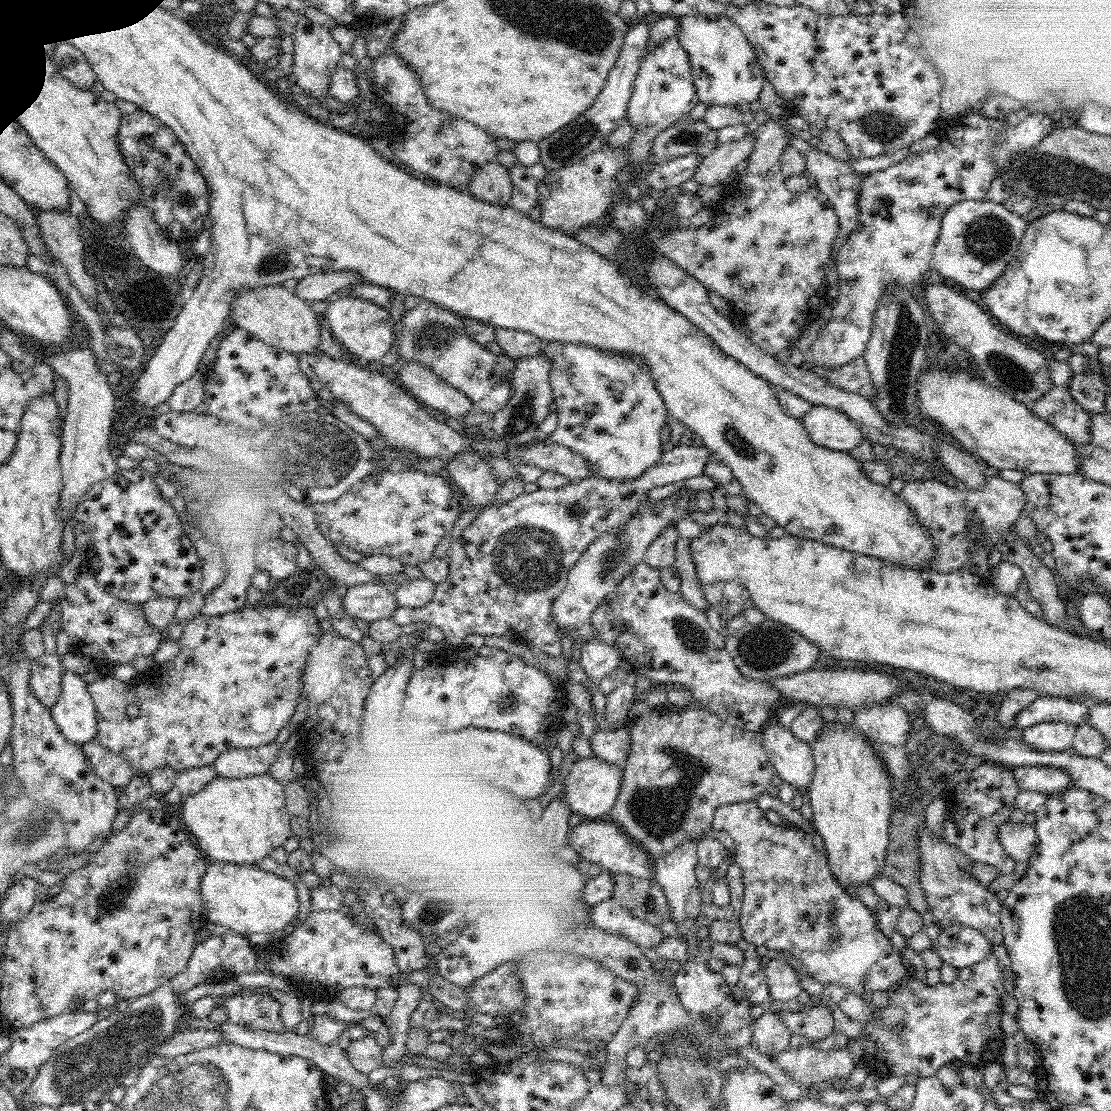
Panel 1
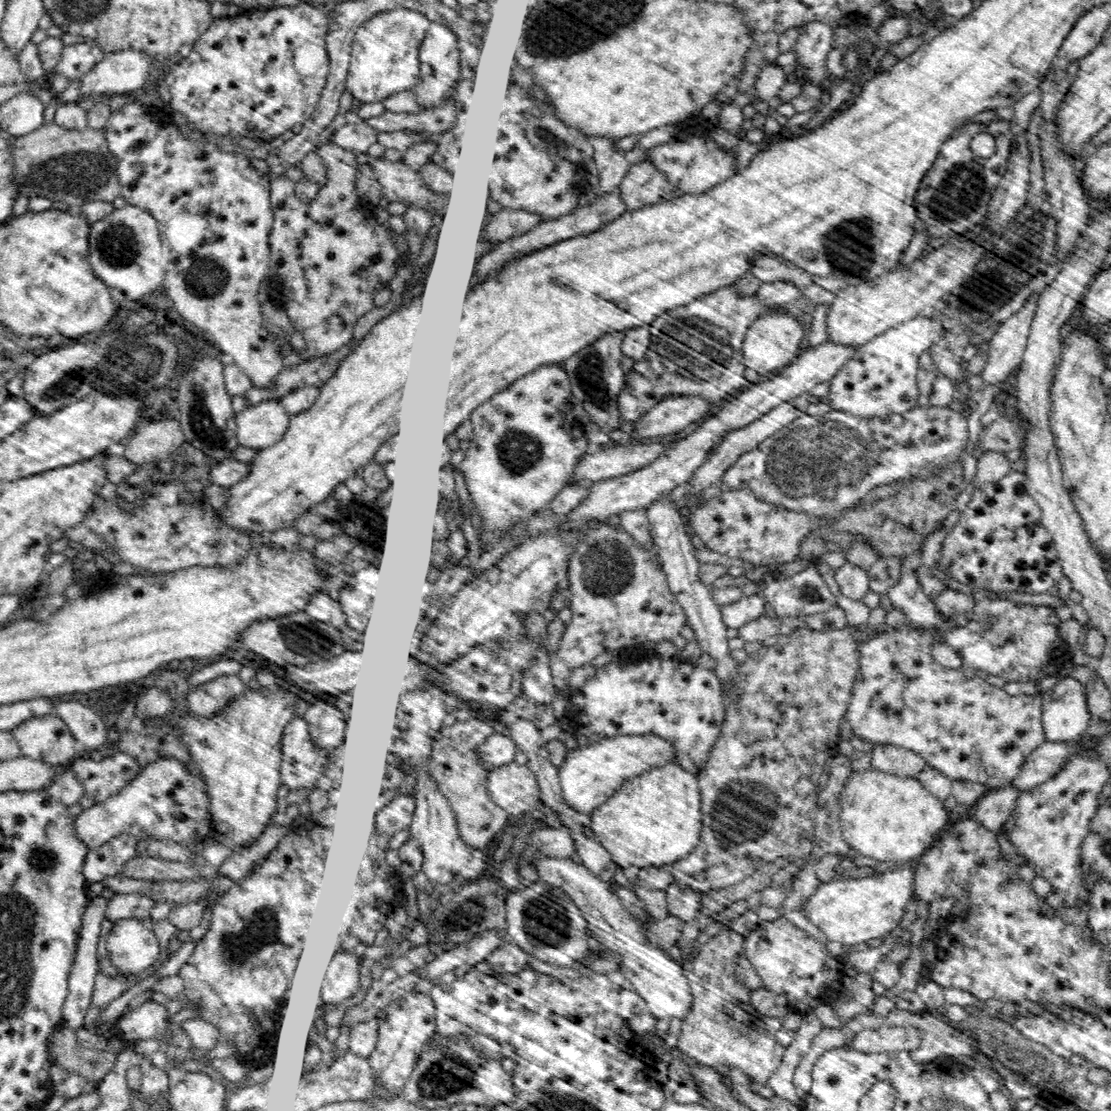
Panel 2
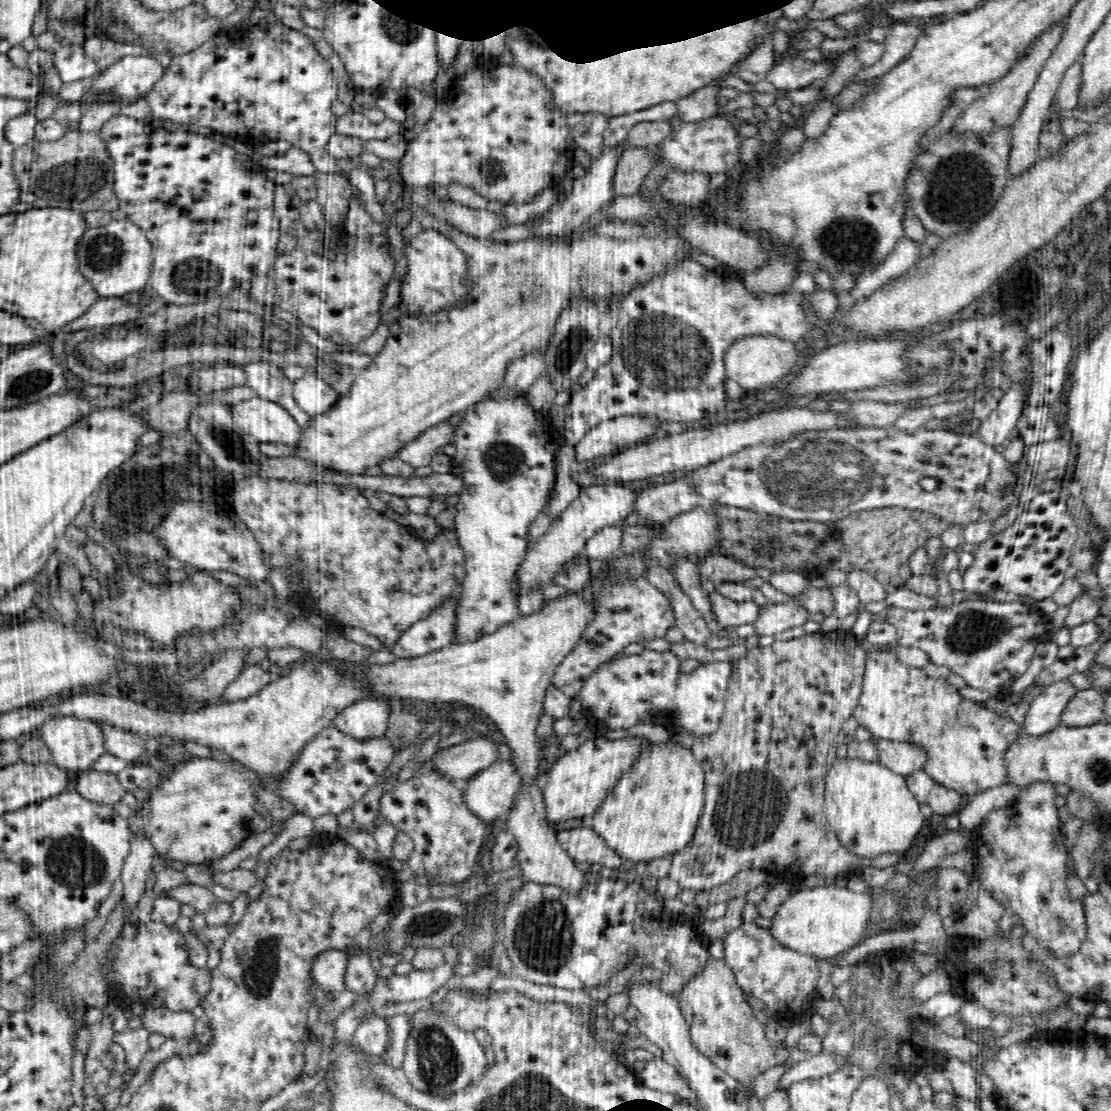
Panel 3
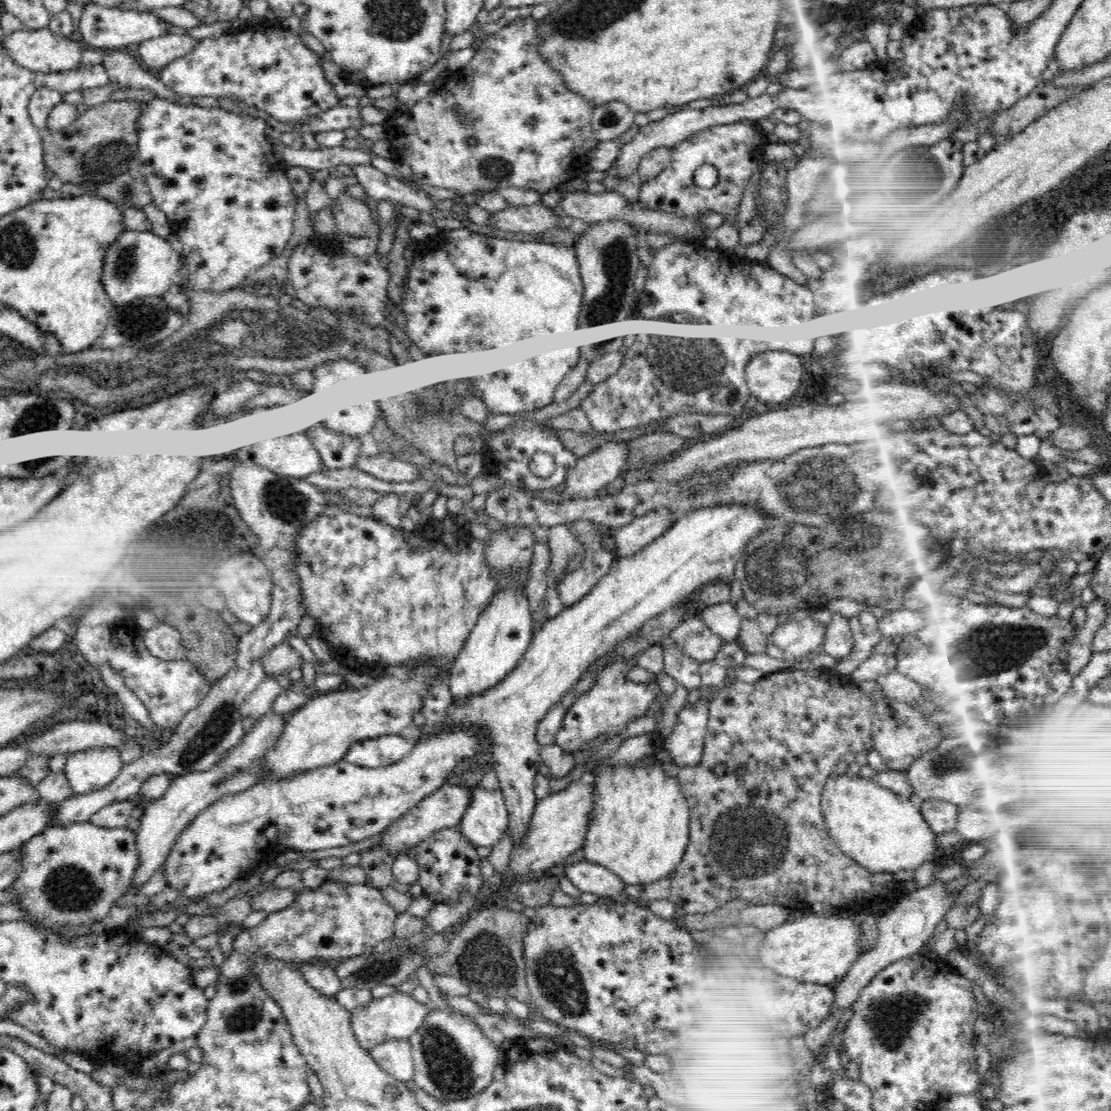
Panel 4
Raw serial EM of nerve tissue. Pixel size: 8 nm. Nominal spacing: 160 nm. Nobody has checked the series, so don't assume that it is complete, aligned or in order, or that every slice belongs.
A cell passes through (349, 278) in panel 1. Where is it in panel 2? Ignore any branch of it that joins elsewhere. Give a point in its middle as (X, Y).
(767, 269)

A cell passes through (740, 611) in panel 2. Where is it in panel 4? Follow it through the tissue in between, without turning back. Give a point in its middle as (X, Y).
(694, 638)

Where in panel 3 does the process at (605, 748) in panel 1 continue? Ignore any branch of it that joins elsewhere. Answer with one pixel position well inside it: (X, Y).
(462, 762)

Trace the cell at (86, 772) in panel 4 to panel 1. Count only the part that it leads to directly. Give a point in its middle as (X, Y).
(1051, 736)

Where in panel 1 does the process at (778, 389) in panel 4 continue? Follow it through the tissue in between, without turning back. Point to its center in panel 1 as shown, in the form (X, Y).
(363, 330)

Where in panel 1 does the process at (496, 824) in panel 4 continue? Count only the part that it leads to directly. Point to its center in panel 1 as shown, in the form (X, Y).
(590, 787)

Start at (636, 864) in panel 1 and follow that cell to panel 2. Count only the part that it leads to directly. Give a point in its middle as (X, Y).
(558, 843)

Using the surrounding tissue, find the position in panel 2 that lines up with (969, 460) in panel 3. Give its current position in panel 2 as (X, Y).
(954, 438)

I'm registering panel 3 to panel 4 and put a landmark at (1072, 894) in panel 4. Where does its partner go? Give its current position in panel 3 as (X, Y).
(1051, 893)

